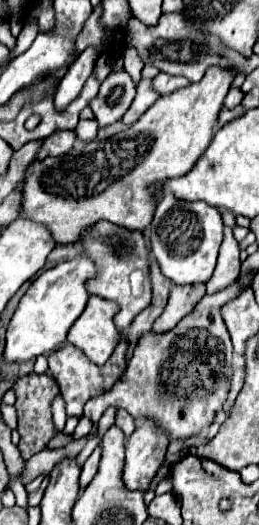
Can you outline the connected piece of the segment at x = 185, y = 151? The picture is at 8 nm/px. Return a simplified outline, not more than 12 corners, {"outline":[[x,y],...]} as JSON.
{"outline":[[210,66],[108,140],[28,164],[20,218],[78,242],[152,222],[148,186],[212,142],[236,74]]}

